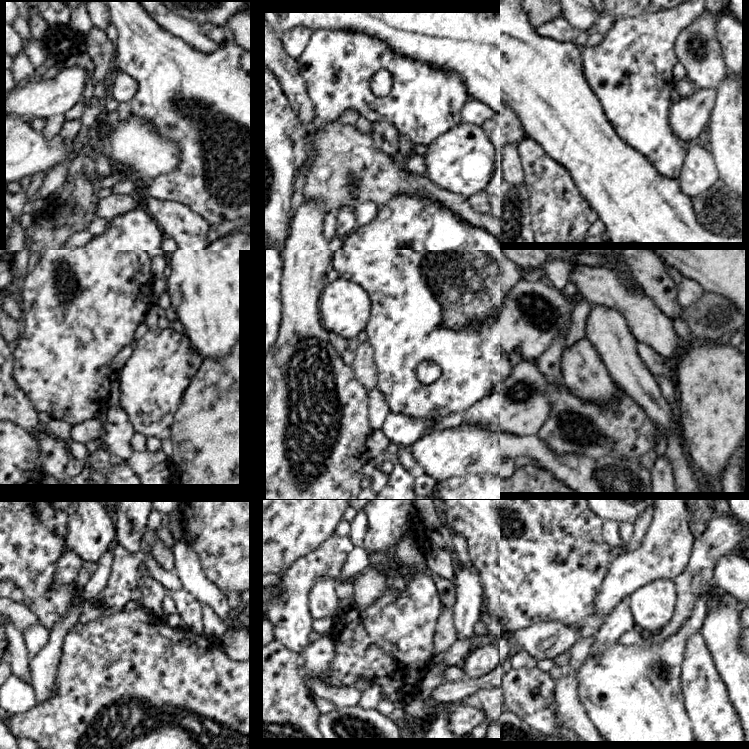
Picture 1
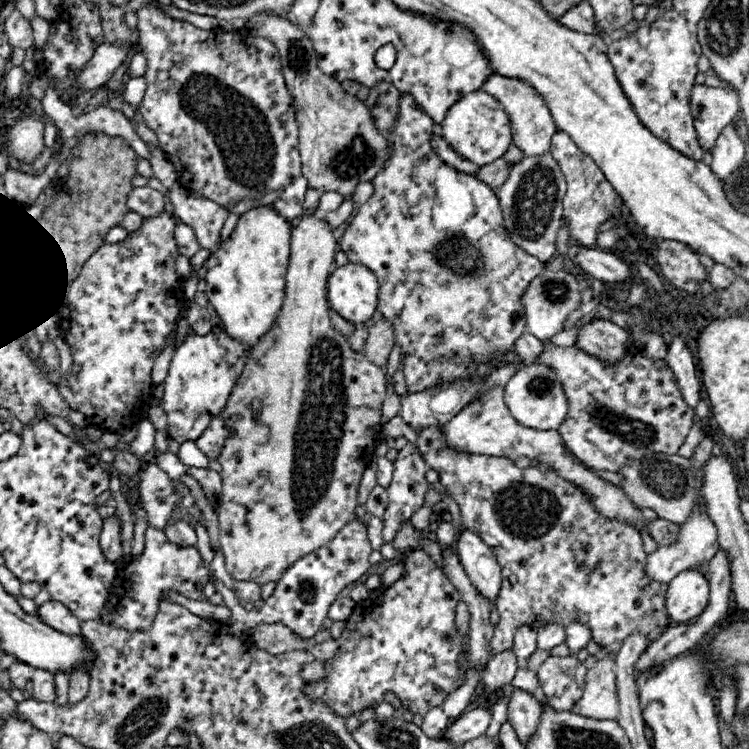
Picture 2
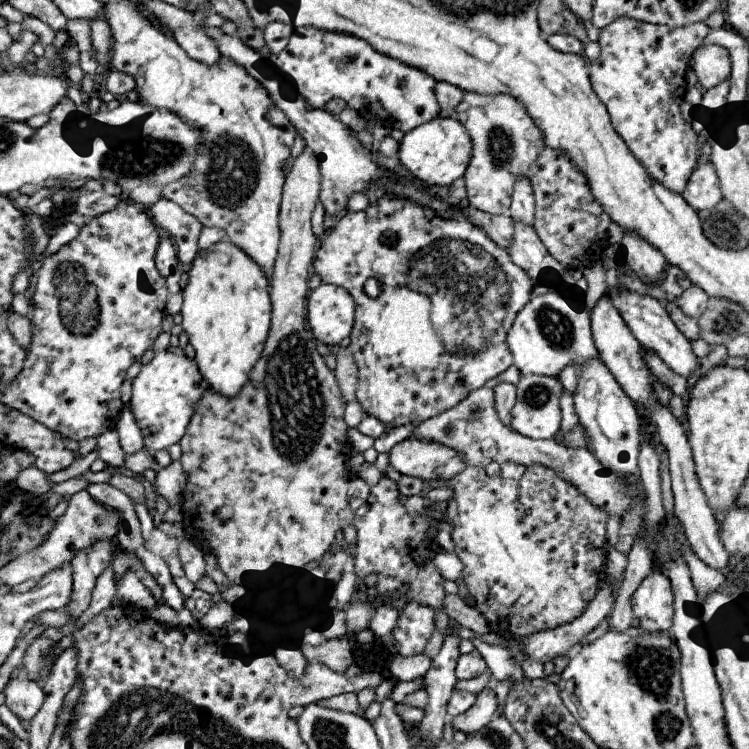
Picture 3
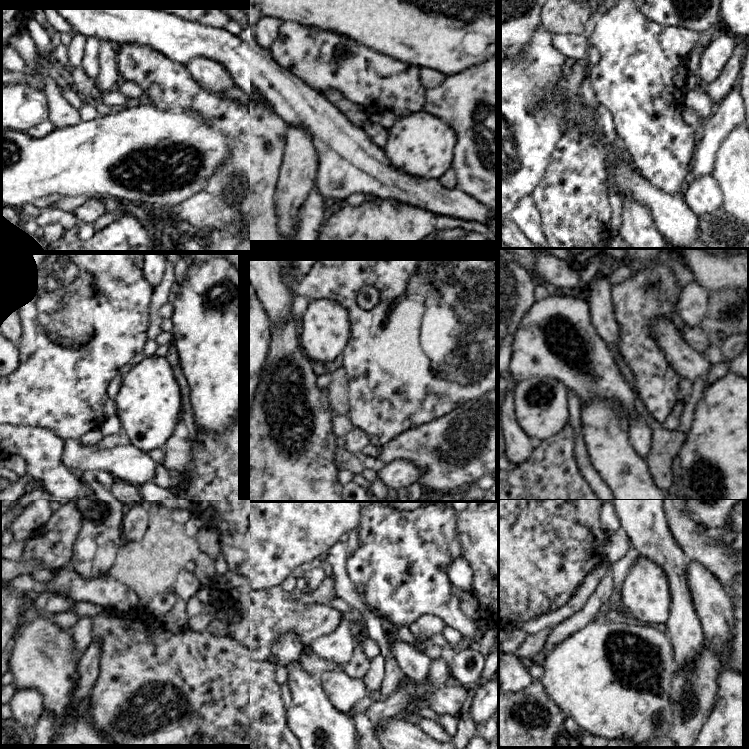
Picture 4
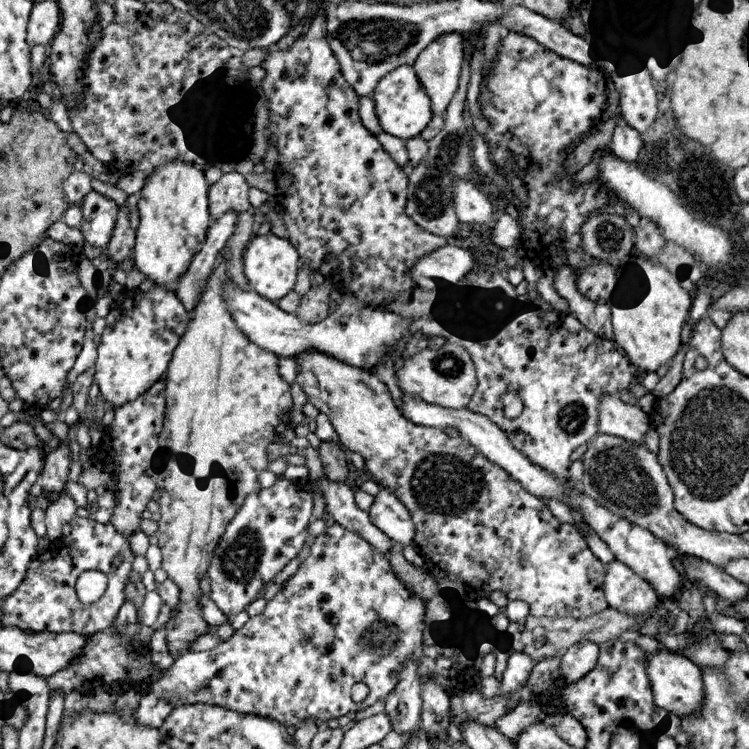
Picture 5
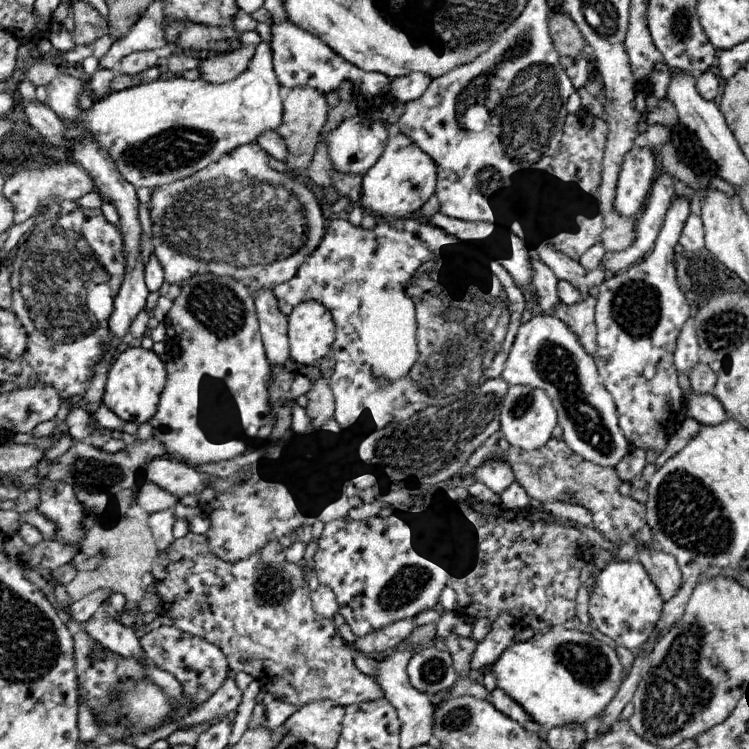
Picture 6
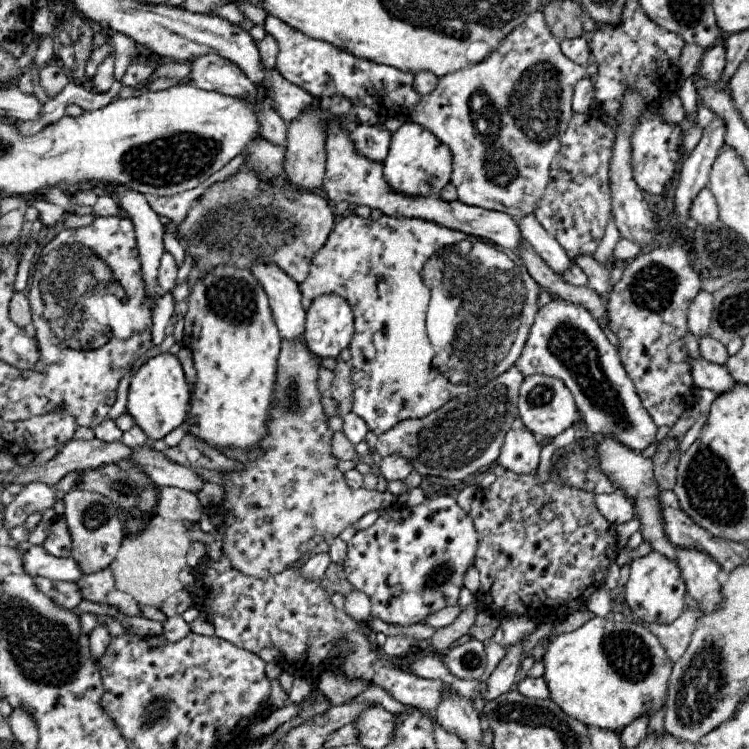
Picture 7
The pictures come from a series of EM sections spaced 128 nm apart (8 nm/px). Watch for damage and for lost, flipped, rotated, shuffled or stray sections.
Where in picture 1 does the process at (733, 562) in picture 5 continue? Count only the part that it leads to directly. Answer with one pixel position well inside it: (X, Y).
(737, 577)

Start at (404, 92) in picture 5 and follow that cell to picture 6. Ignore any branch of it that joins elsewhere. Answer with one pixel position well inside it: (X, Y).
(403, 180)

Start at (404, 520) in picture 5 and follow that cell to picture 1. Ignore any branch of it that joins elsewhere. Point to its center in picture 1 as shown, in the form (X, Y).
(469, 589)

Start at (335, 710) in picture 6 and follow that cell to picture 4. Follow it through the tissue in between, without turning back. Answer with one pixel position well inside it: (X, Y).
(397, 738)

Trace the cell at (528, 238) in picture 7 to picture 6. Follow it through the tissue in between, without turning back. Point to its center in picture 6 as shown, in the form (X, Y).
(545, 282)

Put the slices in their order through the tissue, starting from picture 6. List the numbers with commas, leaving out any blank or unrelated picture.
6, 7, 4, 3, 1, 2, 5

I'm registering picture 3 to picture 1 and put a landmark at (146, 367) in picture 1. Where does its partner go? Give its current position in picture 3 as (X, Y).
(158, 383)

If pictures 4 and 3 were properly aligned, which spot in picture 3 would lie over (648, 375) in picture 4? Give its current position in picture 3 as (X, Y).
(651, 375)

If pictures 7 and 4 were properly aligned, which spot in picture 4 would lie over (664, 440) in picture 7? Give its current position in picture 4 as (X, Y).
(661, 440)

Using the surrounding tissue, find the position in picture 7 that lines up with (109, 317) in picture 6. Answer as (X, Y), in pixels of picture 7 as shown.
(126, 326)

